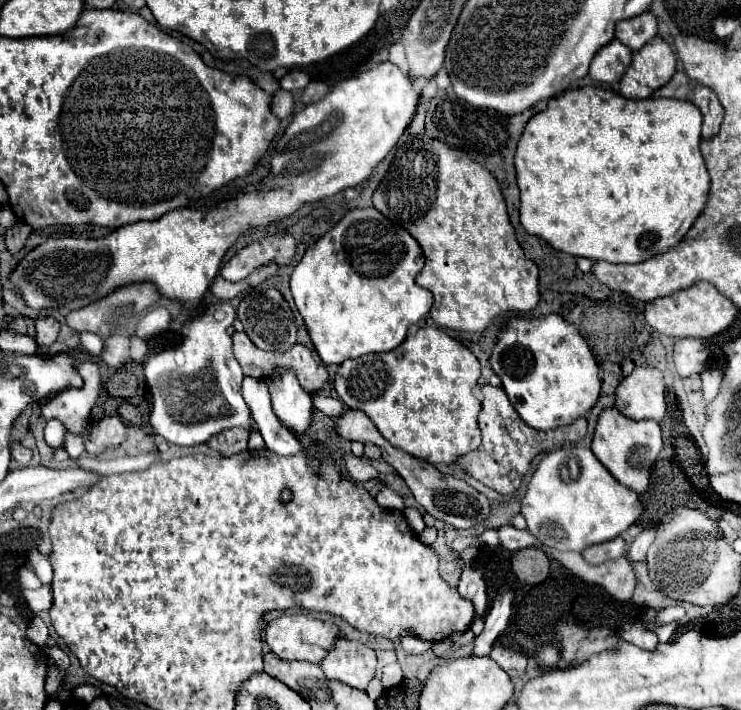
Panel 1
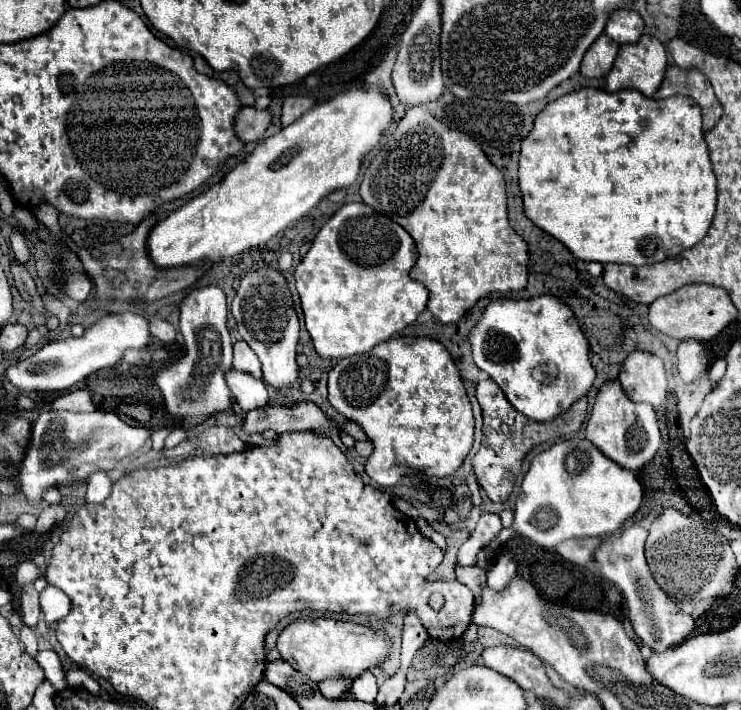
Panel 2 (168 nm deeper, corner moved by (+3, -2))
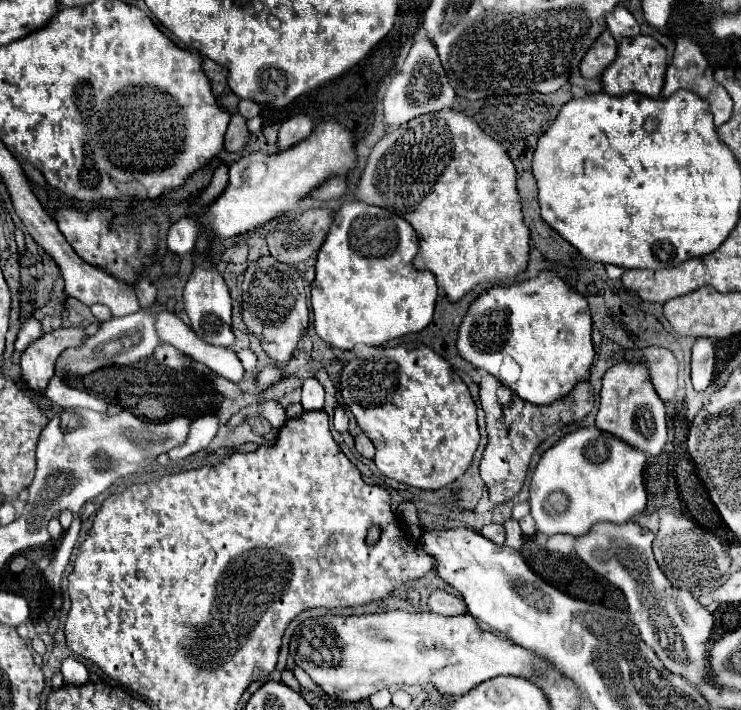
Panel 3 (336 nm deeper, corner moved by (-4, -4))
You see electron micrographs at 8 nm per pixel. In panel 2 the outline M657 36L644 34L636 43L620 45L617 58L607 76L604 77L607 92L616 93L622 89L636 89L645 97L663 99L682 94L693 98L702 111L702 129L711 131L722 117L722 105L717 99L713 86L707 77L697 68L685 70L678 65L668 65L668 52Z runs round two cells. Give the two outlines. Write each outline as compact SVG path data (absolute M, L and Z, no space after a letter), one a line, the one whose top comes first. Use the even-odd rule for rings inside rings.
M644 34L636 43L620 45L613 67L604 77L604 90L616 93L622 89L636 89L645 97L653 98L653 94L659 90L668 68L667 57L669 54L666 46L661 42L657 36Z
M668 65L659 90L653 94L655 99L663 99L682 94L693 98L702 111L702 129L711 131L722 117L722 105L717 99L713 86L697 68L685 70L678 65Z

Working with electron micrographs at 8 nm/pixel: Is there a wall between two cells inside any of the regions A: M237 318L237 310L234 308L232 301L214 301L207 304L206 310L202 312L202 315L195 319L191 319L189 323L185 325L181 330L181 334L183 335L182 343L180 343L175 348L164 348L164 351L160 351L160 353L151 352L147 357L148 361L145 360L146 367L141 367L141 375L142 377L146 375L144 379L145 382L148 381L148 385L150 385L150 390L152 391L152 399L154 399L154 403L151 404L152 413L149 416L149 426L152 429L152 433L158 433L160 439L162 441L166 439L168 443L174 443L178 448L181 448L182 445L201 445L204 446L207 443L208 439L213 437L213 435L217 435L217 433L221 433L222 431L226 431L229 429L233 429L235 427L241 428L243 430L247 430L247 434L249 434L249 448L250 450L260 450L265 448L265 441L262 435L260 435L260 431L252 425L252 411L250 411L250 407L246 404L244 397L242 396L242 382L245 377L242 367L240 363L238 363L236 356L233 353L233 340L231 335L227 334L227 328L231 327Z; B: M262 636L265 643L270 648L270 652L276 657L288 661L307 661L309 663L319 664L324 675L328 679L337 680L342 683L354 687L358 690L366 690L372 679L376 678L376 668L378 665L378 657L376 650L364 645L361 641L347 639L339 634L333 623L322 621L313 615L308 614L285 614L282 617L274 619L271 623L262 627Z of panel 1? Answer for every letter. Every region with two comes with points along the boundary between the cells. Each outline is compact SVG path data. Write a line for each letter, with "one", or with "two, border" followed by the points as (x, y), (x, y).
A: one
B: two, border (340, 635), (332, 642), (329, 649), (319, 660), (319, 664)

